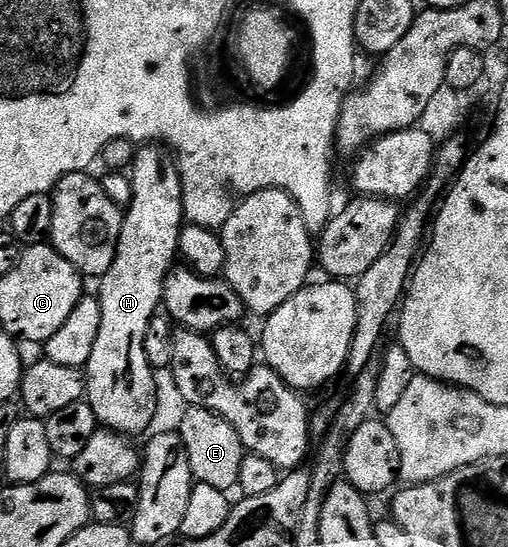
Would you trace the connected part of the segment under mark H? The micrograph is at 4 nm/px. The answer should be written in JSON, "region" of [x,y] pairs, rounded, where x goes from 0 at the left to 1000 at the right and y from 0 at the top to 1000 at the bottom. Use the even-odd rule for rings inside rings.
{"region":[[[280,265],[262,287],[258,324],[262,371],[244,386],[246,408],[234,431],[230,466],[215,495],[195,512],[203,592],[195,592],[195,622],[187,622],[171,671],[171,733],[205,784],[248,797],[272,797],[299,775],[309,757],[309,698],[301,693],[307,691],[305,680],[293,669],[289,644],[281,644],[281,614],[289,614],[289,592],[319,558],[325,508],[350,477],[356,424],[368,400],[356,314],[343,283],[323,265]]]}

